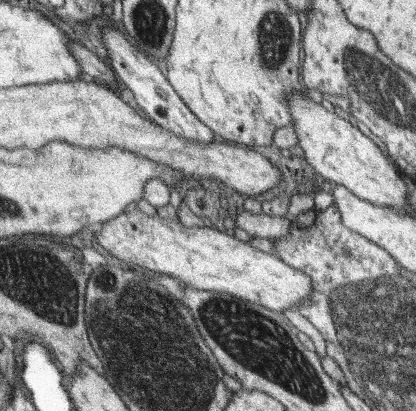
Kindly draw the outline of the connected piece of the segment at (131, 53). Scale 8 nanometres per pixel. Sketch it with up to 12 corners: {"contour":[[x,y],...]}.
{"contour":[[114,27],[102,43],[142,111],[188,141],[217,139],[160,65]]}

